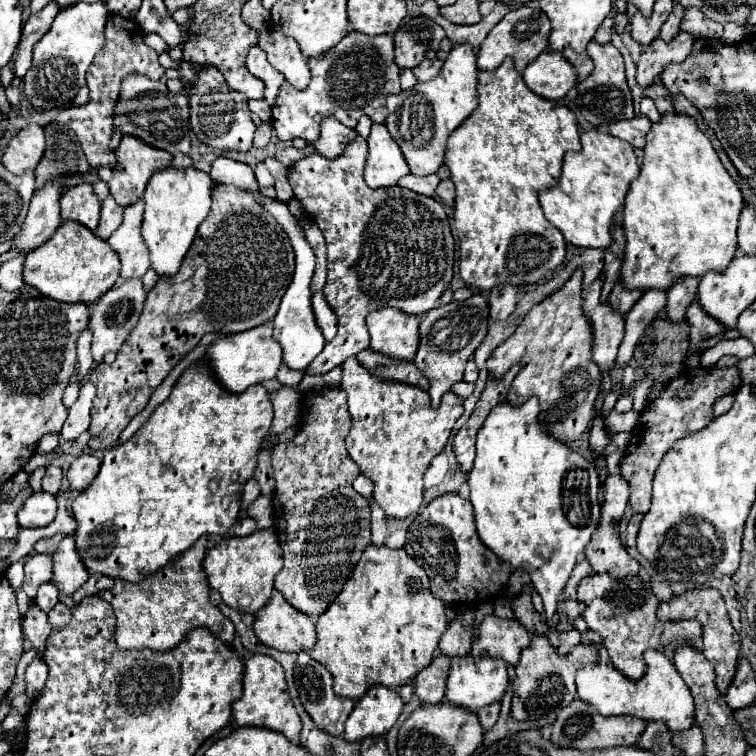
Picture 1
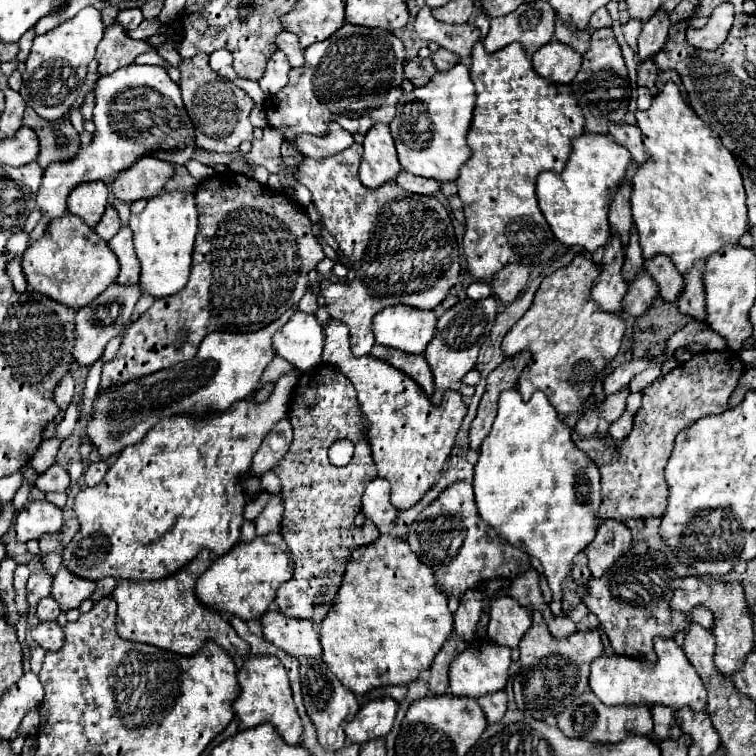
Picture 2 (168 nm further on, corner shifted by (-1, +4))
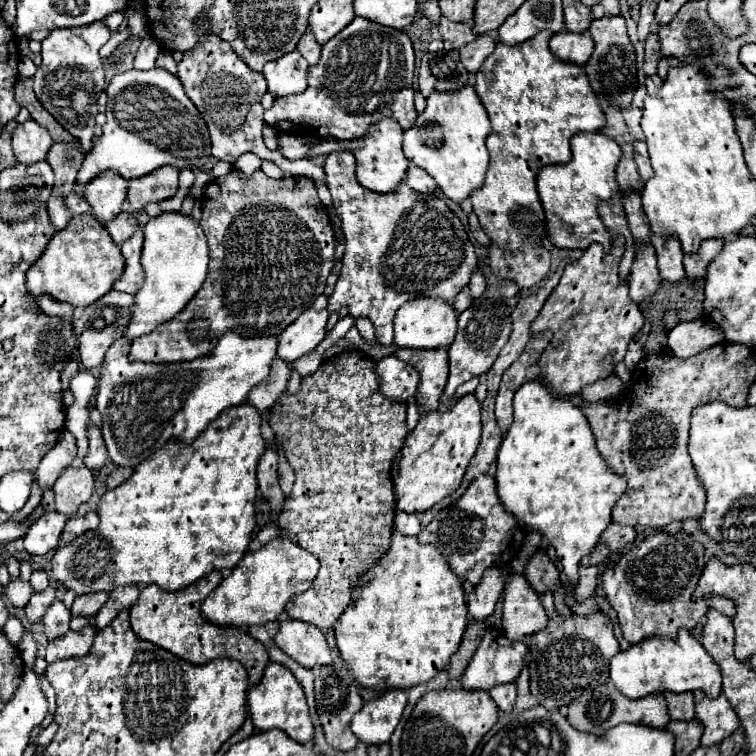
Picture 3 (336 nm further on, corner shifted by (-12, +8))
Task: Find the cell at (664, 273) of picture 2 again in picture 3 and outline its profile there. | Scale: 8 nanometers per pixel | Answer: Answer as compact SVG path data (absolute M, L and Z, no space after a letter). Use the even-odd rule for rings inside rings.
M650 232L650 242L656 248L660 276L668 282L680 282L686 274L682 266L684 254L680 252L680 240L674 236L668 236L668 240L664 240L664 236L654 236L654 232Z

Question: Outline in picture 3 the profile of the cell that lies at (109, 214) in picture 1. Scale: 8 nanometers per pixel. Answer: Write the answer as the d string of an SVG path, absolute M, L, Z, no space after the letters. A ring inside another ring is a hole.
M122 212L122 214L118 214L116 218L112 218L110 222L106 222L104 226L106 226L106 230L110 232L112 240L120 246L120 244L122 244L124 240L128 240L128 236L132 236L132 232L136 230L136 218L134 218L132 214Z

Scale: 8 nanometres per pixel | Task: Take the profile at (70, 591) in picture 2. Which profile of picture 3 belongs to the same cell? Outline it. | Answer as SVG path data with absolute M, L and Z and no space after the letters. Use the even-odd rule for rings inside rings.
M94 592L94 594L84 594L78 596L72 604L72 616L84 616L84 618L94 618L96 612L104 606L104 600L108 600L106 592Z

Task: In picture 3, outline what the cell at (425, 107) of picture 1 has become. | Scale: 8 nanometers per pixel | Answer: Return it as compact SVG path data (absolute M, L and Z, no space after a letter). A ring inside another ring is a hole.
M464 86L458 92L434 92L426 102L424 114L404 132L404 154L436 180L446 198L460 204L484 184L490 160L486 150L490 120L472 86Z

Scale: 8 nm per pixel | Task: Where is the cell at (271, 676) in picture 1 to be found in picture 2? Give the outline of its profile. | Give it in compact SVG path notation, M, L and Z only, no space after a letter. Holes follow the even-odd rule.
M249 656L241 670L237 672L237 680L241 686L241 696L235 700L233 710L239 716L239 720L247 726L259 726L259 724L273 724L277 728L277 732L283 736L283 740L287 744L299 744L303 726L301 726L301 718L297 714L297 708L293 704L293 696L291 696L291 688L289 688L289 678L285 668L281 668L281 660L277 660L277 656Z

